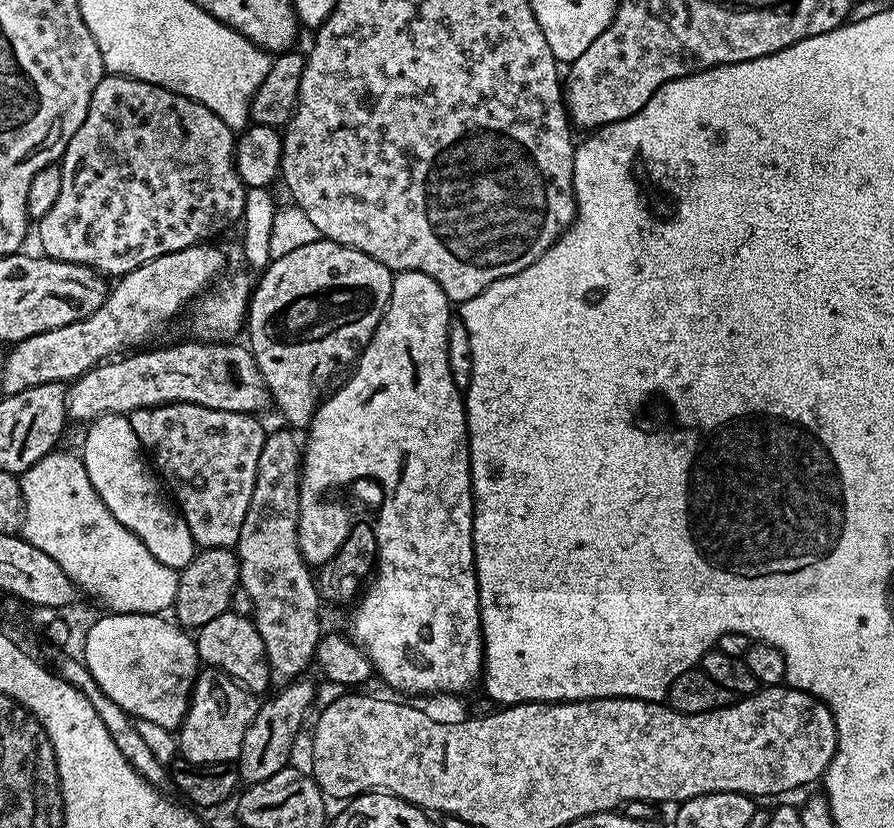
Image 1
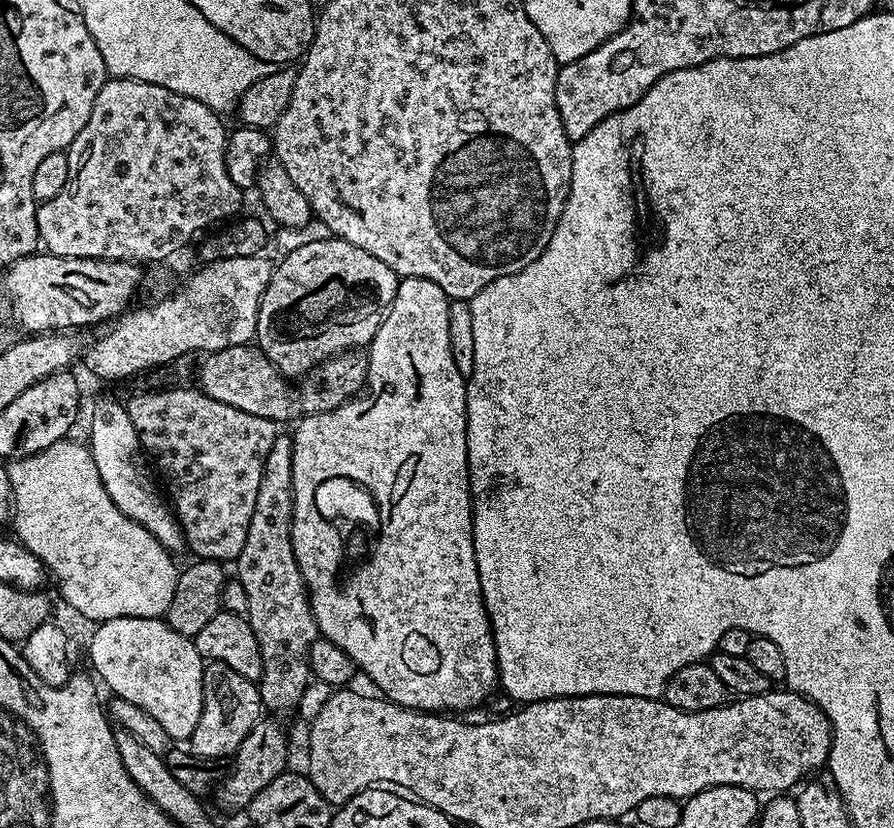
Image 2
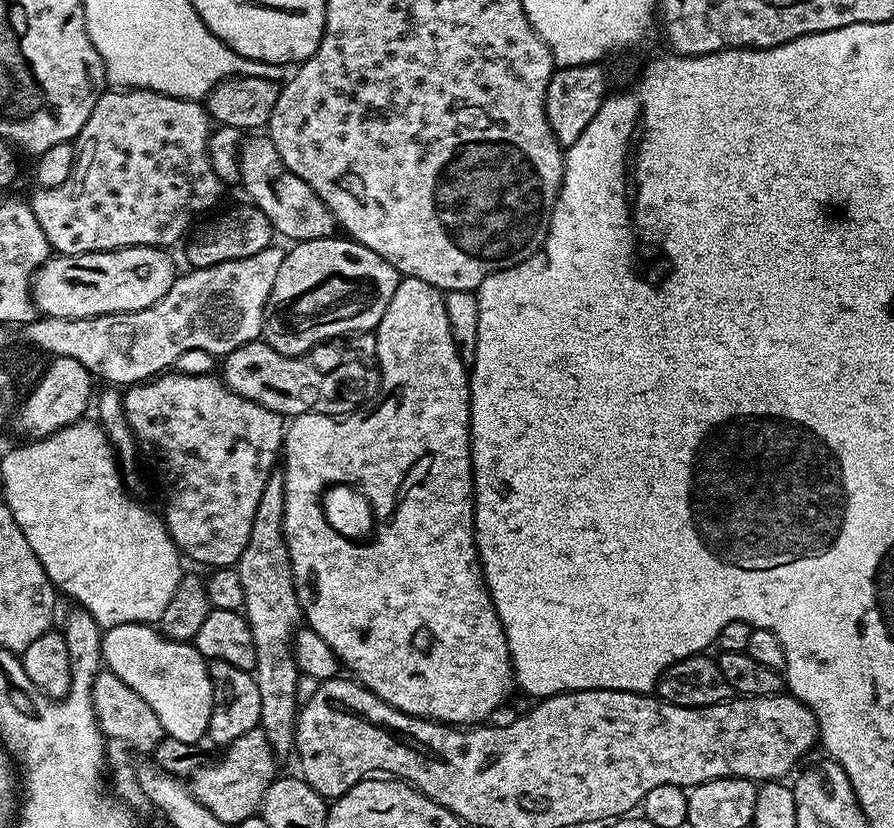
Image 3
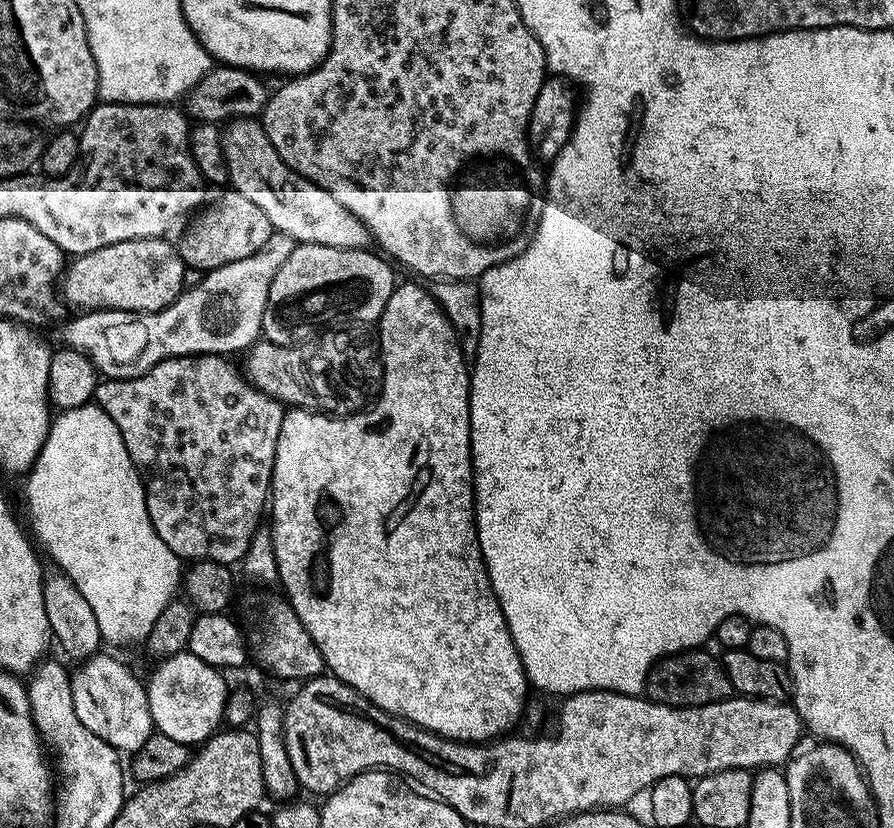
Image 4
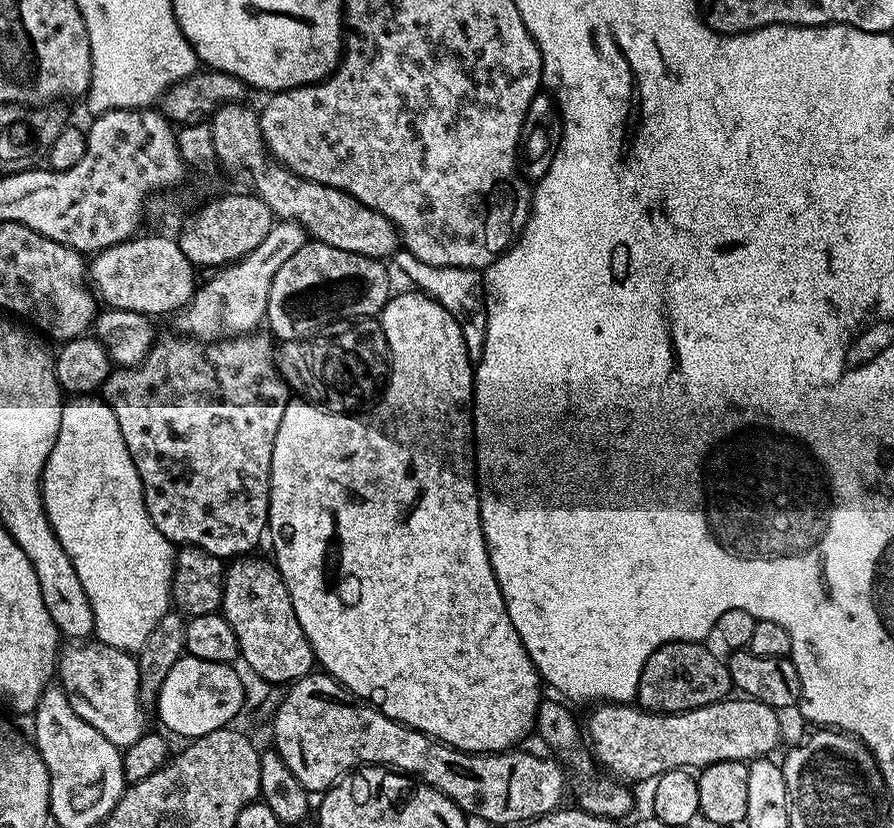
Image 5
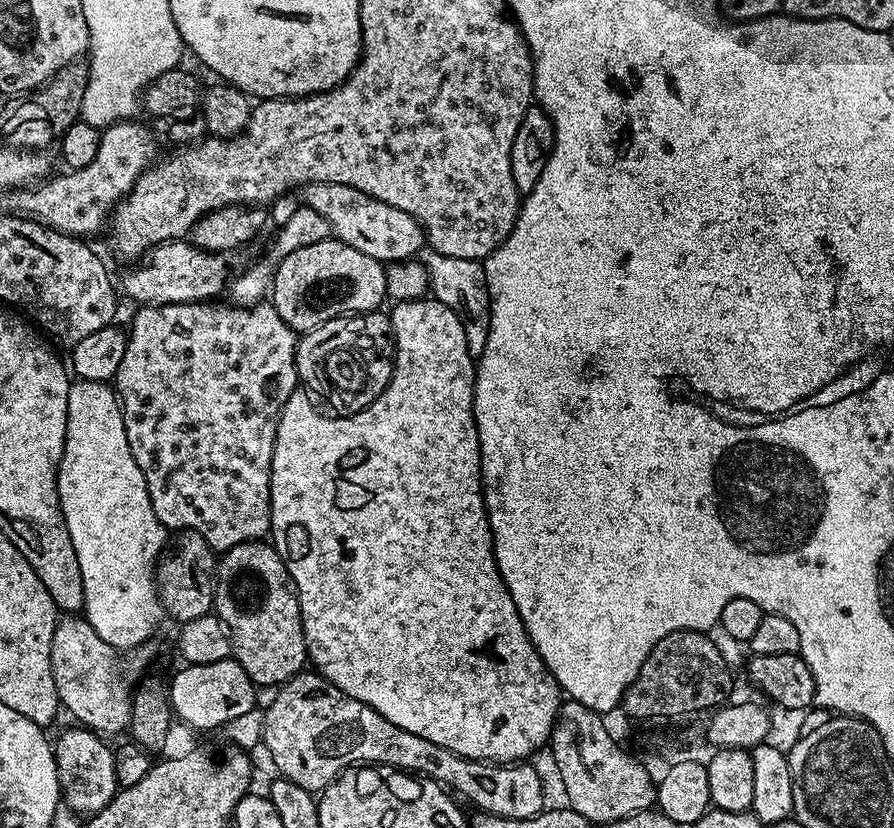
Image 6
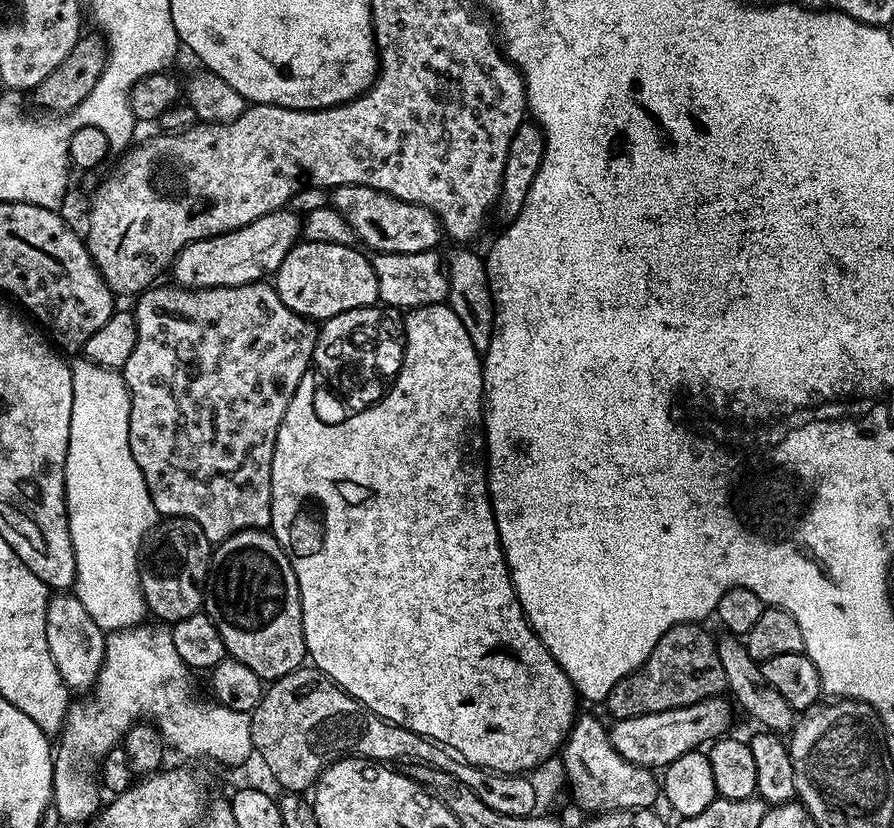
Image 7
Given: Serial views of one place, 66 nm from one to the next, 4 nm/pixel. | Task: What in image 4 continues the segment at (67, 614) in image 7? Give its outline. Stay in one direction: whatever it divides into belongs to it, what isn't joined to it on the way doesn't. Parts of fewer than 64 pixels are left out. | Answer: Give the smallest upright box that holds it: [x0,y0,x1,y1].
[71,654,154,754]

